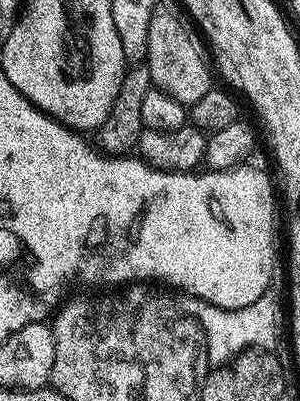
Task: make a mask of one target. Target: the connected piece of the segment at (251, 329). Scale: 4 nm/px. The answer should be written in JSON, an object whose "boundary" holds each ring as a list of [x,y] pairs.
{"boundary":[[[267,291],[256,303],[239,309],[221,309],[215,305],[201,304],[193,310],[193,316],[198,318],[202,327],[206,361],[211,366],[225,365],[239,353],[250,350],[270,351],[278,341],[278,316],[282,309],[273,297],[273,292]]]}

